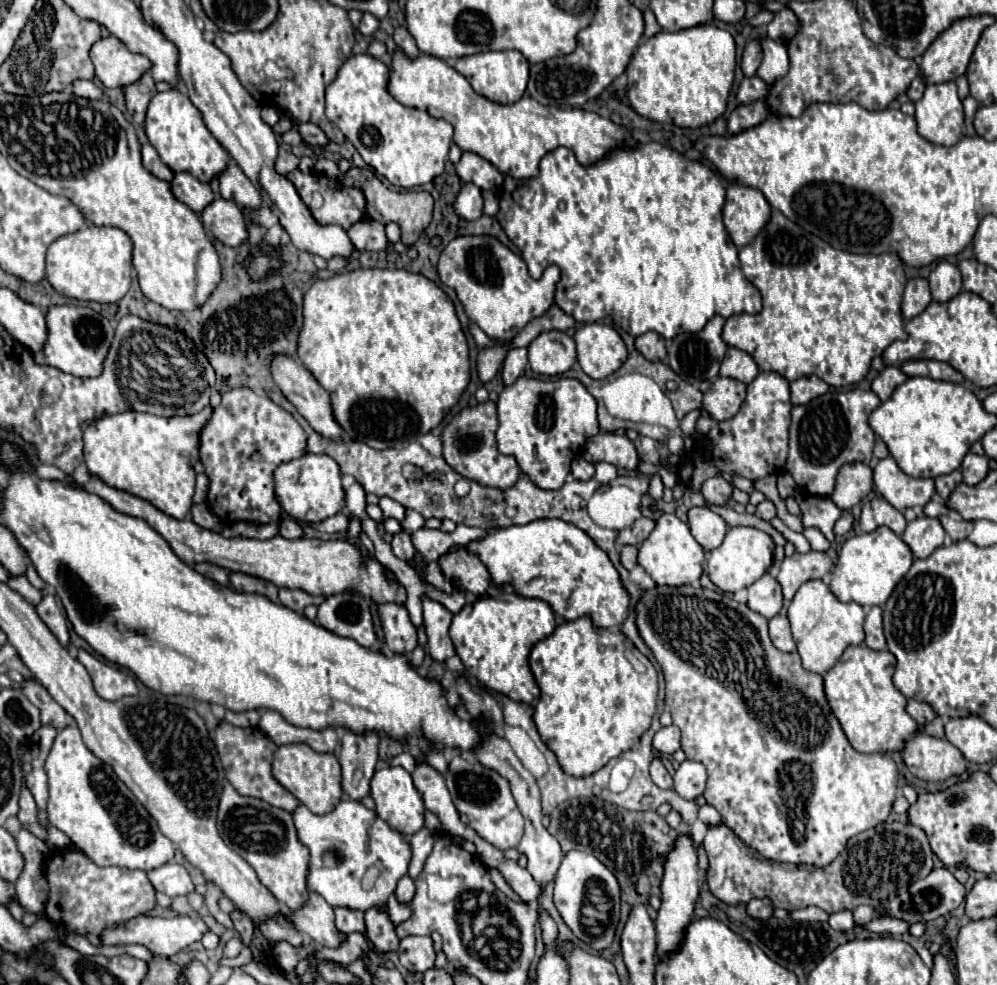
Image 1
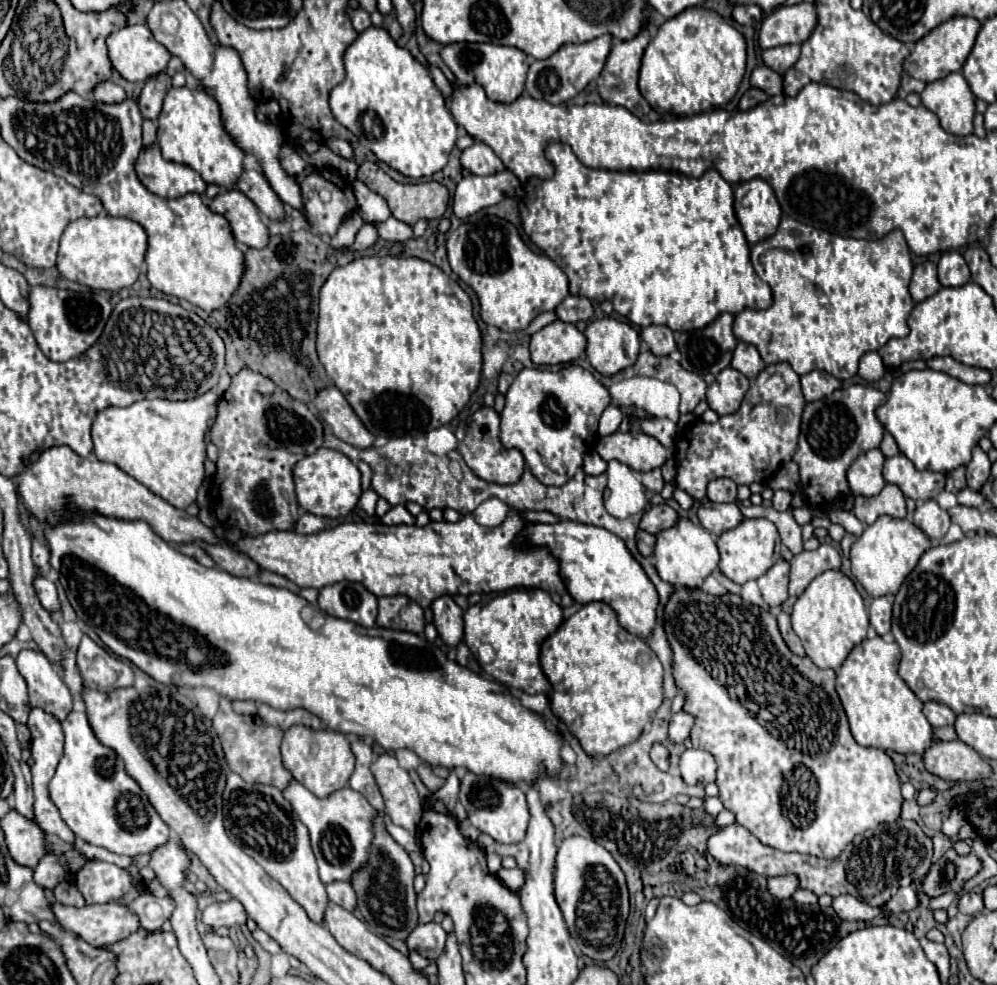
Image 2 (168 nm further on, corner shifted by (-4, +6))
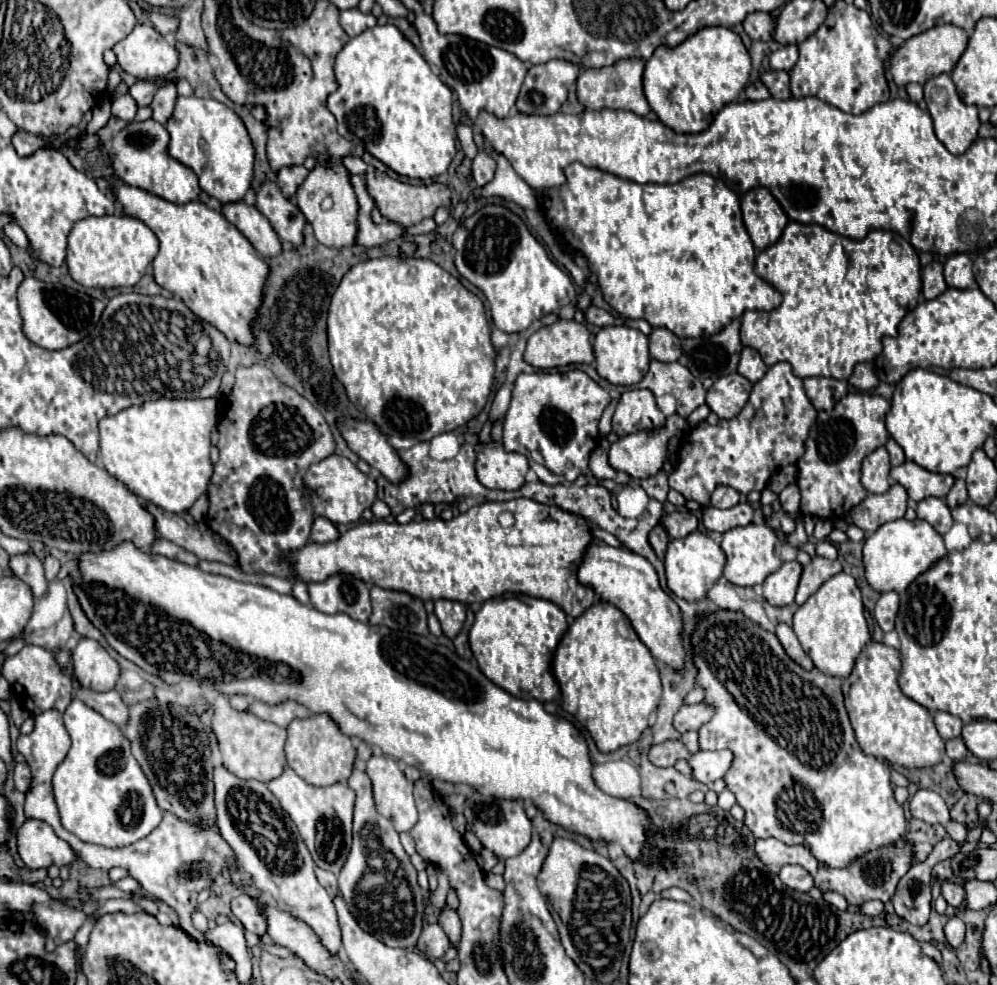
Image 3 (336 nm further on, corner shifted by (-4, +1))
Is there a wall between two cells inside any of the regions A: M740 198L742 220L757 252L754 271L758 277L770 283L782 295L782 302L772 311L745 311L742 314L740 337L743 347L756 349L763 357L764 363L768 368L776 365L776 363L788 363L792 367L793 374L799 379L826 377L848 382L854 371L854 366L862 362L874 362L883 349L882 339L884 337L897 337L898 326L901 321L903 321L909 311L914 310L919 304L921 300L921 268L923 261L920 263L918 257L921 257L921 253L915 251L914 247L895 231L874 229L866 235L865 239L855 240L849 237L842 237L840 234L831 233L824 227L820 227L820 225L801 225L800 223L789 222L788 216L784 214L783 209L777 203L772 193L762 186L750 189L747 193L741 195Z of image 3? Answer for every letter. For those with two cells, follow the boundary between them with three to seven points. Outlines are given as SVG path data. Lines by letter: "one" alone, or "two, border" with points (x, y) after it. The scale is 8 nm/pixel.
A: two, border (789, 222), (783, 228), (781, 235), (772, 244), (757, 252)

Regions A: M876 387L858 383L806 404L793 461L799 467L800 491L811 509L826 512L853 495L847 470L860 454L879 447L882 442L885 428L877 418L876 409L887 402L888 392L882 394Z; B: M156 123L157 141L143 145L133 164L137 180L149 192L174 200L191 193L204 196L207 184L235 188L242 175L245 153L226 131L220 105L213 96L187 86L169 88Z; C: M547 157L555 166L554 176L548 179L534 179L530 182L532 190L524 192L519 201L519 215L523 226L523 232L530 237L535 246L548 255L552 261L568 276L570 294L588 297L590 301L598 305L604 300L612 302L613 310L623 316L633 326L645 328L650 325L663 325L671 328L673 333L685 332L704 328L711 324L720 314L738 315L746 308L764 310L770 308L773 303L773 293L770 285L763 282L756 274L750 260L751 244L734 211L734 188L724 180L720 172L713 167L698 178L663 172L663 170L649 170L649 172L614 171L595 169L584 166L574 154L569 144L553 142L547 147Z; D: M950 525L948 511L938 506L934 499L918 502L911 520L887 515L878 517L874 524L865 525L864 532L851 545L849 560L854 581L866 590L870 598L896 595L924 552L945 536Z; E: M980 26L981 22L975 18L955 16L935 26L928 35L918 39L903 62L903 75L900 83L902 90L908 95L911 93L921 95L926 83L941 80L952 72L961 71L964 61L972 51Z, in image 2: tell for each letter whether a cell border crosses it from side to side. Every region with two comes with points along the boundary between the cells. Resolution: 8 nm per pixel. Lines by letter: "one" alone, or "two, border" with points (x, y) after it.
A: one
B: two, border (157, 141), (160, 154), (163, 157), (189, 165), (207, 183)
C: one
D: two, border (913, 519), (923, 531), (934, 541)
E: two, border (903, 73), (907, 73), (925, 83)

